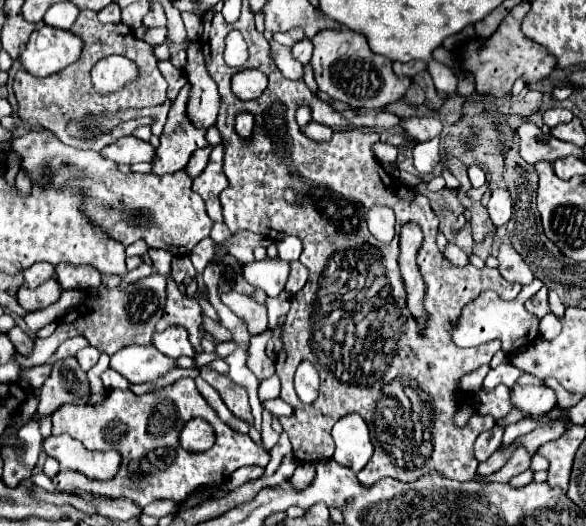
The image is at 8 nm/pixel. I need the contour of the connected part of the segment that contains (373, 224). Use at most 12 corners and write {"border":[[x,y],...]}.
{"border":[[373,207],[367,227],[381,243],[395,237],[395,215]]}

